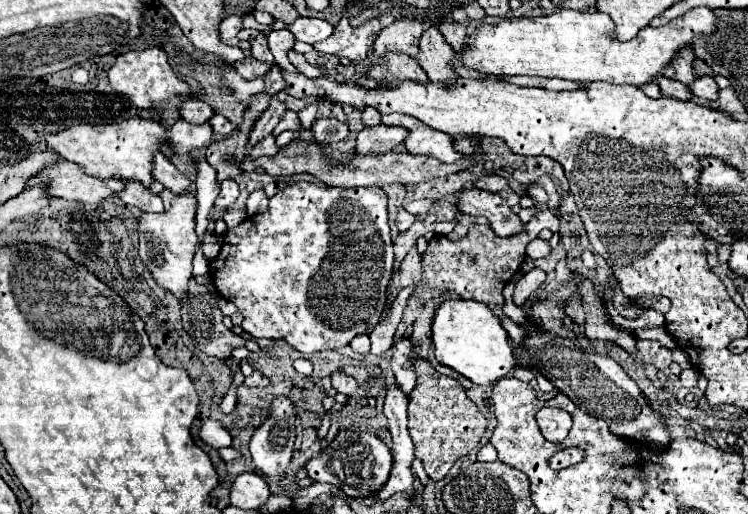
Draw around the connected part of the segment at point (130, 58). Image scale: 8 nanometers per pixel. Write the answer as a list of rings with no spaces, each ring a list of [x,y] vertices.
[[[156,46],[148,50],[132,50],[118,56],[116,64],[108,72],[108,80],[118,94],[130,98],[138,108],[152,108],[172,96],[192,96],[190,86],[174,74],[168,62],[168,54]]]

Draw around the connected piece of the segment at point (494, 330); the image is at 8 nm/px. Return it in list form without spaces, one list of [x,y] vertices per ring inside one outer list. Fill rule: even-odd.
[[[446,300],[434,314],[432,342],[436,346],[436,360],[454,368],[474,384],[494,384],[516,366],[508,332],[502,328],[498,316],[476,300]]]

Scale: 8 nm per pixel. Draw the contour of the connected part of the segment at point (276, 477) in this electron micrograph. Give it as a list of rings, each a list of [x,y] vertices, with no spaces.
[[[280,396],[272,402],[270,418],[254,432],[250,440],[250,454],[254,460],[254,466],[258,472],[264,472],[264,476],[274,482],[276,486],[282,486],[286,480],[286,470],[292,464],[292,452],[294,452],[294,404],[290,398]]]

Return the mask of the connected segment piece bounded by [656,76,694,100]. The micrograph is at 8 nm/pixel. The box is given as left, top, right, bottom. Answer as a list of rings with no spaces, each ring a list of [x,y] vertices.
[[[658,76],[656,82],[658,82],[658,86],[660,86],[660,90],[662,90],[664,96],[670,96],[670,98],[676,98],[676,100],[690,100],[694,96],[692,90],[686,84],[666,80],[664,76]]]

